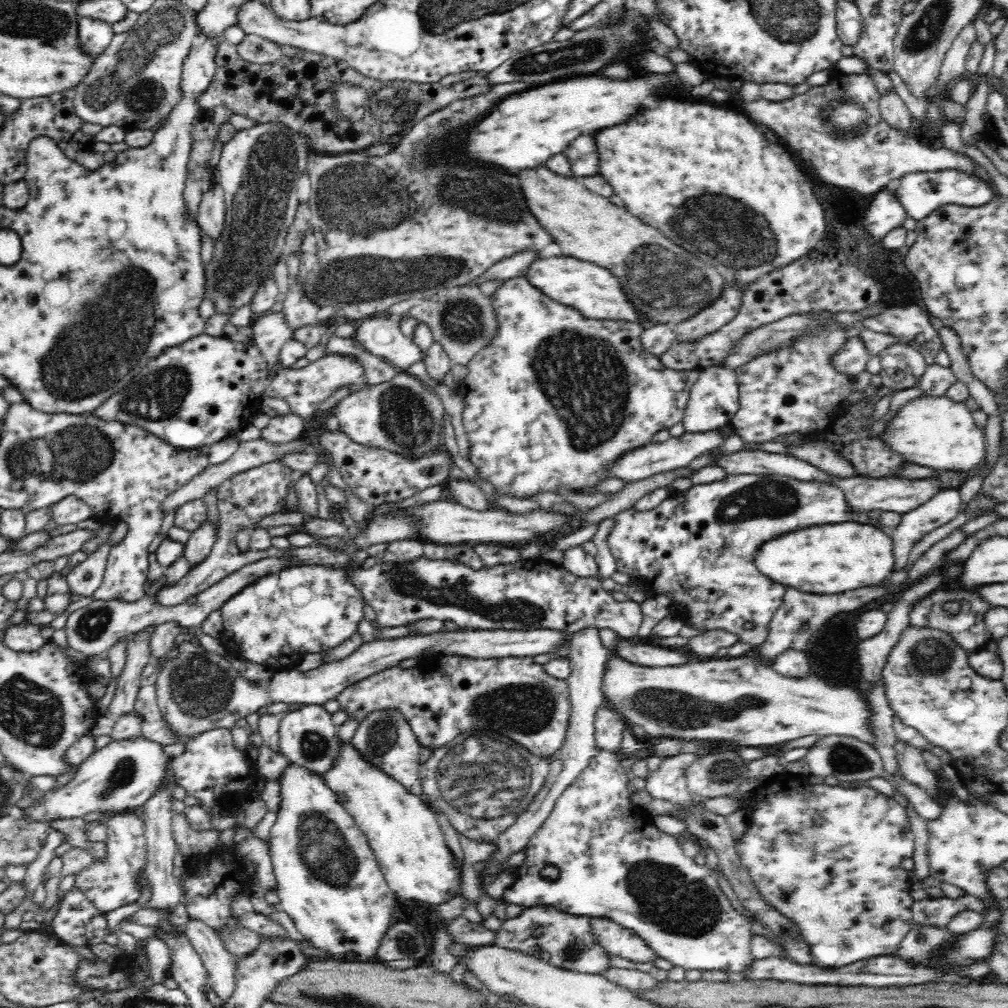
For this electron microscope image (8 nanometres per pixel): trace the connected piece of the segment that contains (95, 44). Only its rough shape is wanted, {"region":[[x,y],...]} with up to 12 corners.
{"region":[[79,17],[78,39],[82,50],[96,58],[115,32],[102,19]]}

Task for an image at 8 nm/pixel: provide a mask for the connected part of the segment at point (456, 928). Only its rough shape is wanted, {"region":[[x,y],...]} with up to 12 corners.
{"region":[[464,915],[445,930],[461,946],[494,944],[496,932]]}

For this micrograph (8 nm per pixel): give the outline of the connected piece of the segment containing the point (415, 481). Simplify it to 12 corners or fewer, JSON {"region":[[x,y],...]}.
{"region":[[319,430],[354,496],[371,507],[443,485],[446,448],[412,458]]}

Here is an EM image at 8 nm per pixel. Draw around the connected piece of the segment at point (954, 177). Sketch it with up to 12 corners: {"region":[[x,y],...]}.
{"region":[[914,172],[891,187],[917,221],[948,204],[982,207],[996,197],[978,176]]}

